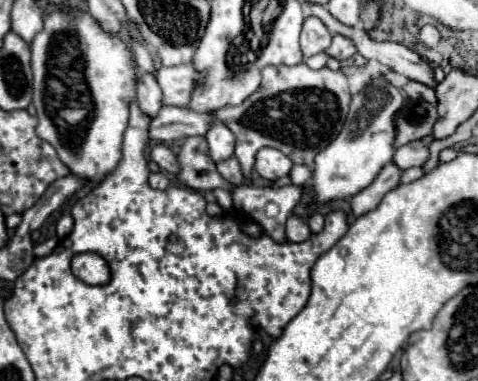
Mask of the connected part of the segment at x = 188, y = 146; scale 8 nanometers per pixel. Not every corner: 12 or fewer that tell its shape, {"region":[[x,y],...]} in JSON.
{"region":[[205,137],[185,139],[177,177],[191,189],[233,191]]}

